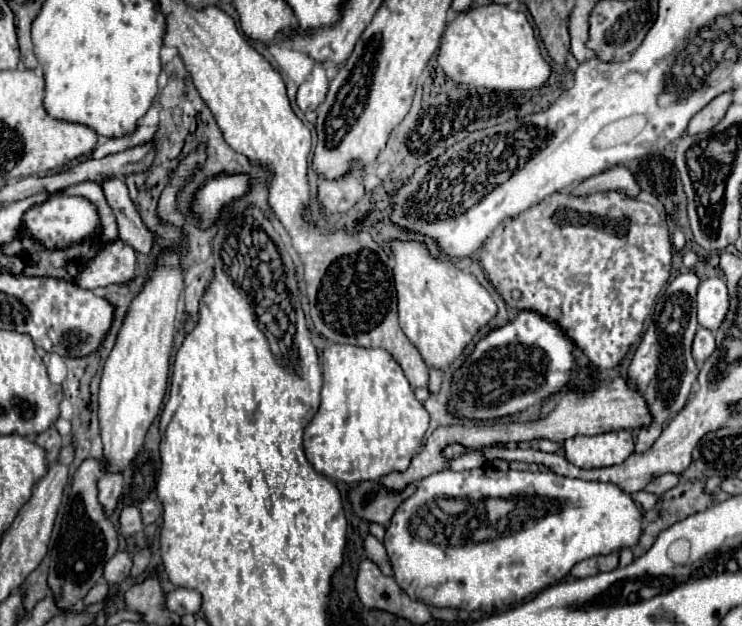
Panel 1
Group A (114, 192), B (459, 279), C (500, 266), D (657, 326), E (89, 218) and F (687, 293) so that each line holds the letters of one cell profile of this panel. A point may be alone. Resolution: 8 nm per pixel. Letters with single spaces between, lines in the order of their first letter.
A
B
C
D F
E

